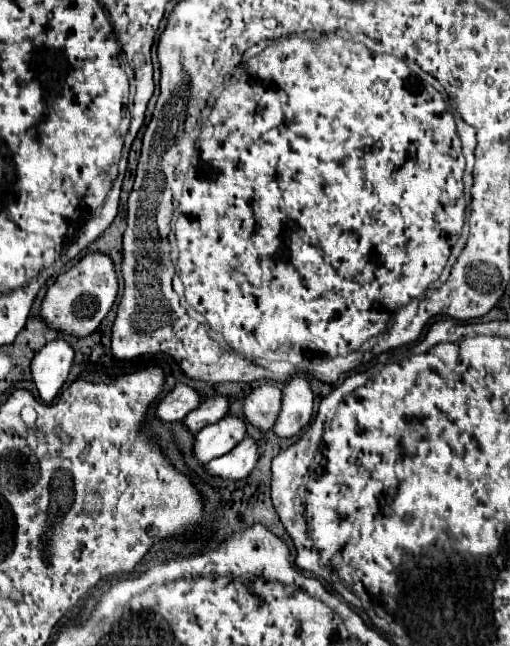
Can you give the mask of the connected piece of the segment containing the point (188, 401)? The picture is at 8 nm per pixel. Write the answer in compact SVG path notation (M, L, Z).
M176 384L174 390L160 400L156 408L156 416L164 422L180 422L194 408L198 408L200 402L202 402L202 394L196 388L188 384Z

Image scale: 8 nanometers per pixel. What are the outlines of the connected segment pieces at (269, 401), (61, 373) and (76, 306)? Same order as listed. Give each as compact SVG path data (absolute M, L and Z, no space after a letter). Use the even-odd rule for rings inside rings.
M262 384L244 400L244 414L248 422L266 432L274 428L280 404L282 404L282 390L274 384Z
M56 338L46 344L32 360L32 378L44 402L56 398L64 386L68 372L74 362L74 348L64 340Z
M100 250L88 252L68 272L60 274L56 282L48 288L46 298L42 302L42 316L48 322L48 326L60 332L88 336L100 326L100 322L110 312L116 294L118 294L118 278L112 256Z

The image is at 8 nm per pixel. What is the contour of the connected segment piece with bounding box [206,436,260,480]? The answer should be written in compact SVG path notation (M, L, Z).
M246 436L228 454L208 462L206 470L210 474L214 474L214 476L220 476L220 478L240 480L240 478L246 478L252 472L258 458L260 458L258 442L254 438L250 438L250 436Z

